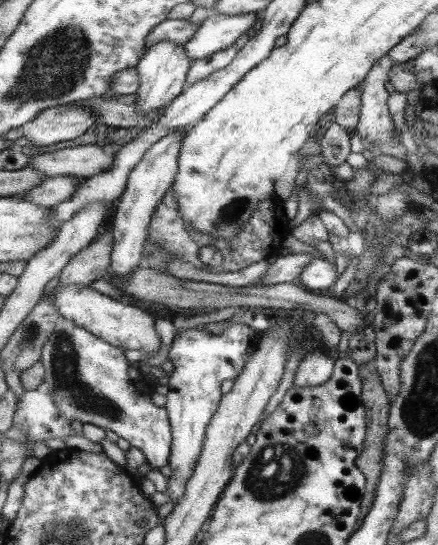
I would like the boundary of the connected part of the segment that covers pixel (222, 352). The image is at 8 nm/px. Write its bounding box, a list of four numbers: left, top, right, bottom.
[164,322,263,504]

